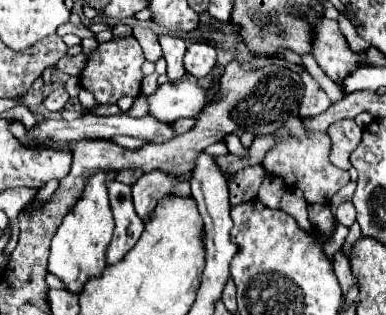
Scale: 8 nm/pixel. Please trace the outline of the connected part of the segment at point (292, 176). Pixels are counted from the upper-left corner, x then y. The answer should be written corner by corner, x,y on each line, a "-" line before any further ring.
289,117
281,127
281,143
269,149
269,153
263,159
263,167
273,175
279,175
289,187
301,189
309,203
329,205
331,197
351,181
349,171
337,169
329,161
329,149
331,141
327,133
307,133
299,117

